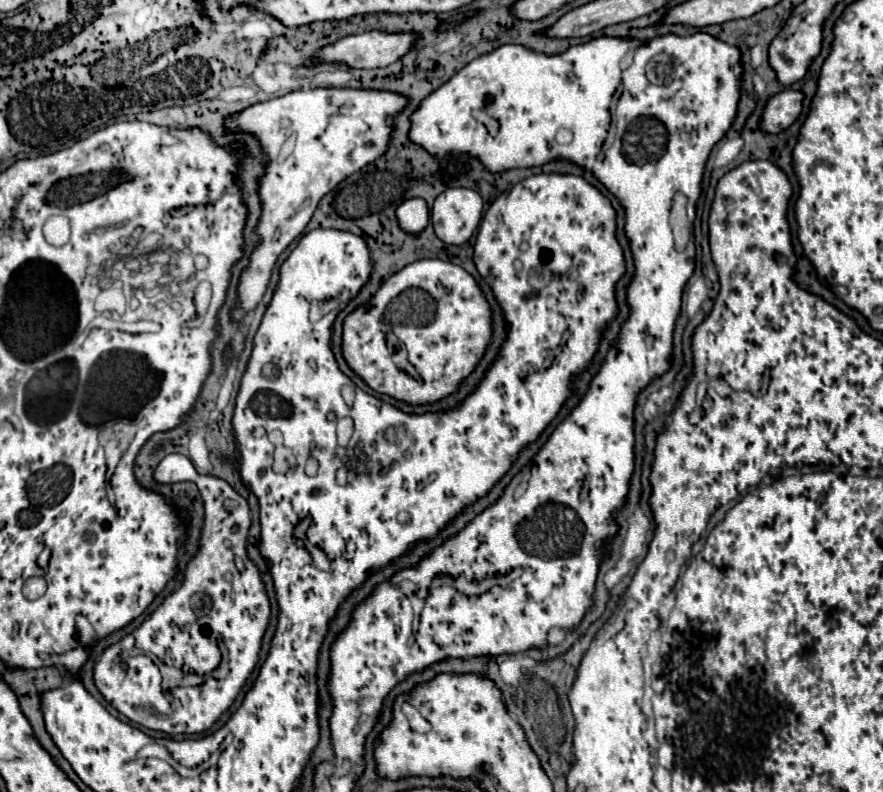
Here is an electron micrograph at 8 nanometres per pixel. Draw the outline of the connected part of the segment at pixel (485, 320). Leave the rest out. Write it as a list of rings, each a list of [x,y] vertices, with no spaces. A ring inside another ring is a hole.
[[[416,260],[384,282],[370,306],[354,310],[344,320],[342,354],[374,392],[424,406],[436,404],[460,388],[484,358],[492,332],[492,308],[472,274],[452,262]],[[386,330],[392,330],[406,346],[418,380],[392,362],[386,348]]]

